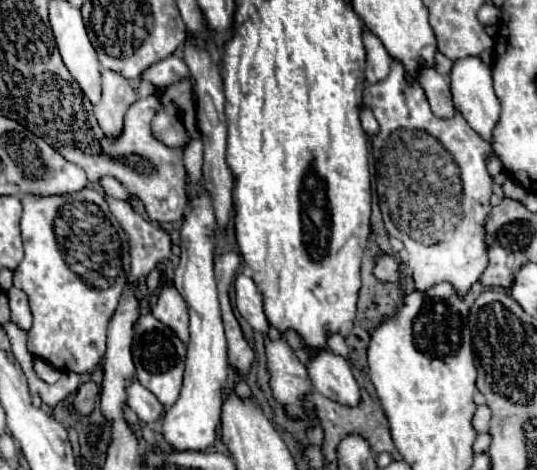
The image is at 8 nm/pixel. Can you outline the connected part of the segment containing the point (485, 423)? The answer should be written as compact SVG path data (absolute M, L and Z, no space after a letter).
M484 404L484 406L478 406L476 414L474 414L474 428L478 432L486 432L490 426L490 408Z

